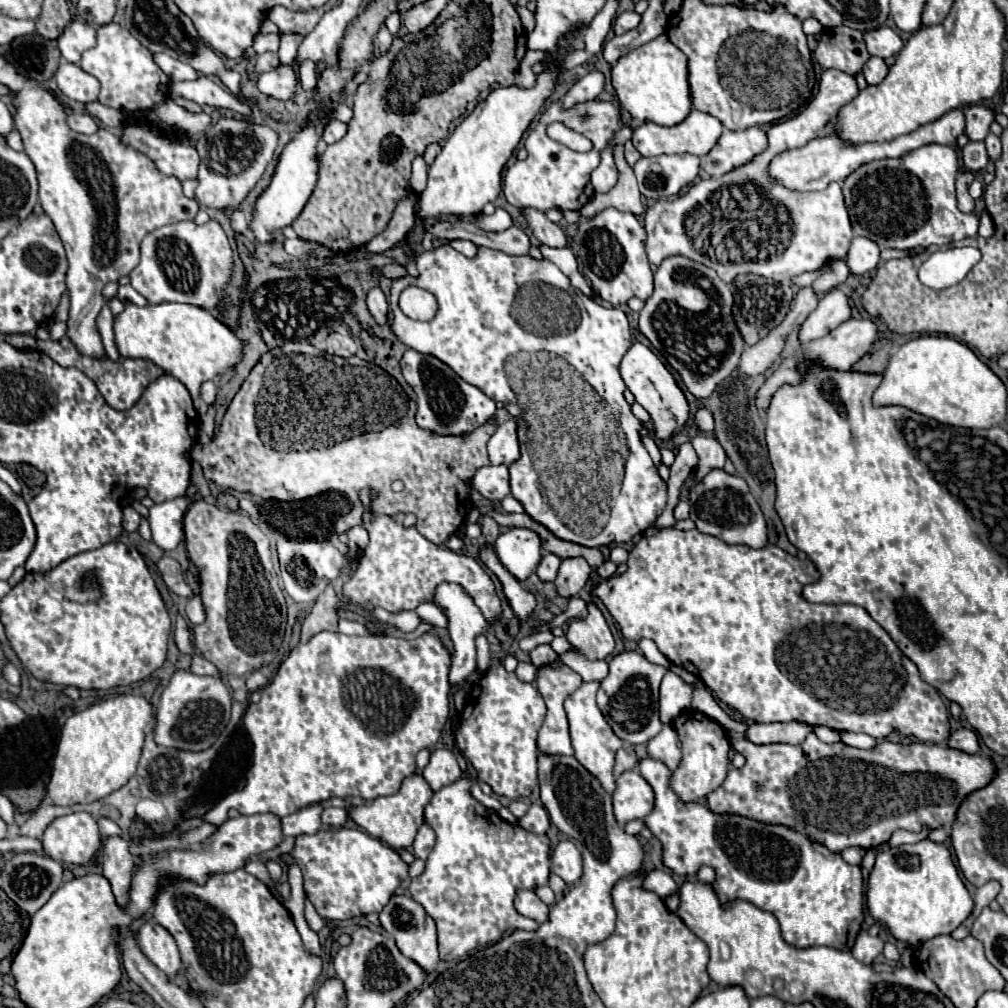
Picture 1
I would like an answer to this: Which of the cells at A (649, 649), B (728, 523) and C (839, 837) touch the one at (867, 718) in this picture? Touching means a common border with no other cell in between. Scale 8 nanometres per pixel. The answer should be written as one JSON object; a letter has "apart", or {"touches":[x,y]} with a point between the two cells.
{"A":{"touches":[657,647]},"B":{"touches":[729,543]},"C":{"touches":[708,687]}}

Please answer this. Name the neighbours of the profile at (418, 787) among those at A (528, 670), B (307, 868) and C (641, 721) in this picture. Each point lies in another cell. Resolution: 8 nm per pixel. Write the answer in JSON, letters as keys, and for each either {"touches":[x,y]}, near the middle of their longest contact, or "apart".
{"A":"apart","B":{"touches":[375,837]},"C":"apart"}

